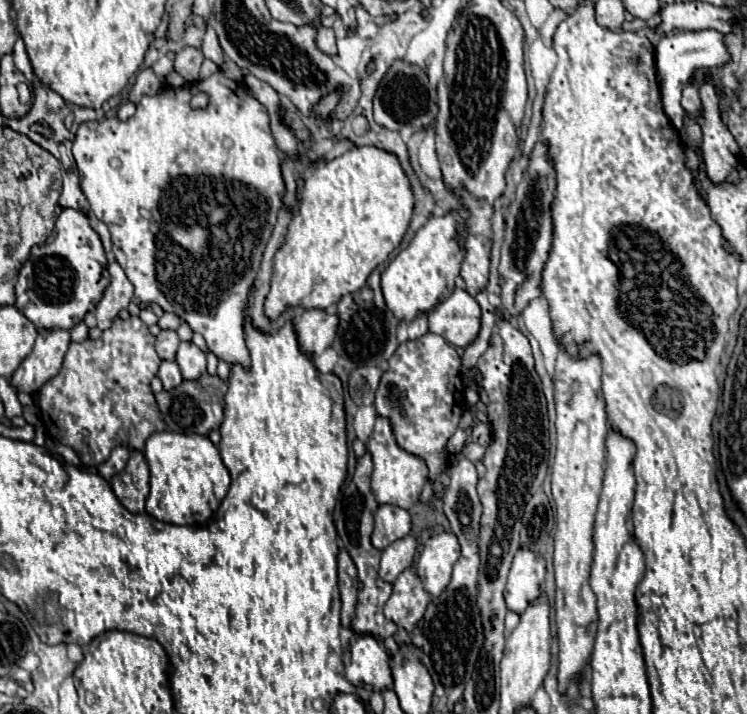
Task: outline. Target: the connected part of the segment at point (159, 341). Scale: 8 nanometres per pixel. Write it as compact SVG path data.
M162 329L156 337L156 351L158 351L160 359L174 359L178 345L180 345L178 333L172 329Z

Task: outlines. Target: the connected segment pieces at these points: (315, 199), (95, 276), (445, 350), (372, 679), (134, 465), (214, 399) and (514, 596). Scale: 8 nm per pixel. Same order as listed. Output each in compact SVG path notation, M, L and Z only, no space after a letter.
M372 145L354 147L344 155L312 167L304 177L304 189L300 193L298 217L294 215L284 243L274 255L274 269L270 281L270 293L264 303L264 311L270 319L276 319L286 307L320 307L328 309L340 301L340 297L354 293L366 285L368 275L384 263L390 253L402 243L414 213L414 193L410 181L398 161L398 157L386 149Z
M64 209L56 219L56 237L48 245L34 249L28 273L18 275L16 307L40 329L72 329L98 305L106 283L106 255L98 233L90 227L82 211Z
M428 331L420 339L408 339L392 355L390 367L382 375L374 401L378 415L388 417L392 421L398 445L426 461L436 493L444 487L440 475L448 465L444 445L458 429L458 419L466 409L460 363L462 359L456 349L440 335Z
M360 635L350 645L346 679L356 687L370 687L374 691L384 691L392 685L390 661L382 641L372 635Z
M132 451L126 469L110 479L112 491L130 513L144 513L144 501L148 497L148 477L148 463L142 451Z
M204 373L200 379L194 381L182 381L172 391L160 391L156 393L156 403L164 415L164 421L170 431L178 433L200 433L206 435L212 429L218 429L222 423L222 407L224 407L224 393L226 393L226 381L218 375Z
M520 547L514 555L506 583L504 599L508 609L522 613L530 605L530 599L536 599L540 595L540 583L544 581L544 573L546 567L542 555L530 551L528 547Z

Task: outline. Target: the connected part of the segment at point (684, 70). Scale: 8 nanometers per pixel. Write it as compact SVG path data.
M714 29L692 31L692 33L682 33L682 35L660 39L660 43L656 45L656 71L658 71L664 111L676 129L684 127L686 111L680 105L680 97L682 97L682 89L690 81L694 69L698 69L698 67L708 67L708 69L722 67L728 61L730 61L730 53L728 53L728 47L724 43L724 35L720 31L714 31Z

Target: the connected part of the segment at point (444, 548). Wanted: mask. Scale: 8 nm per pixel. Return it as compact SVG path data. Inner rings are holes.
M438 533L430 537L418 557L416 573L430 595L440 595L452 577L452 569L460 557L460 543L454 533Z

